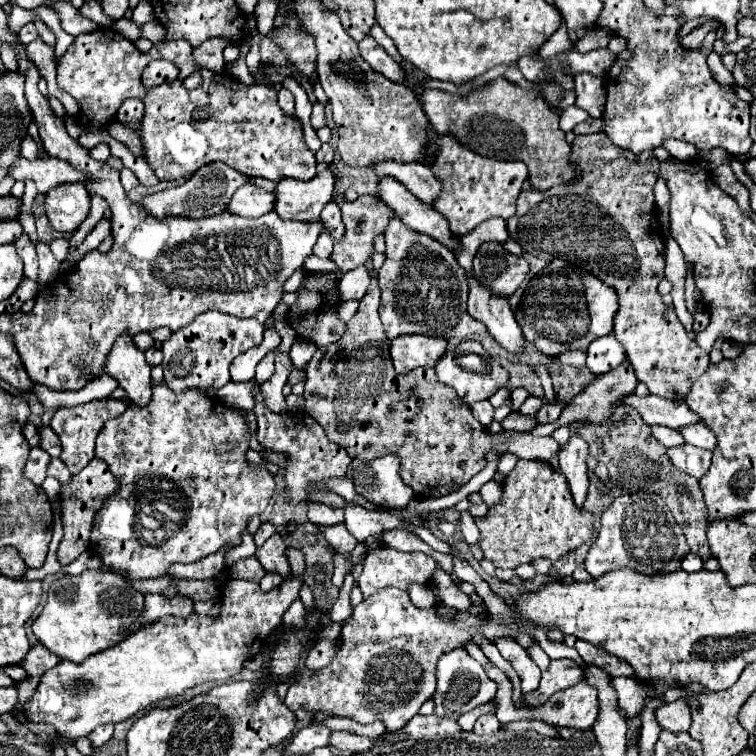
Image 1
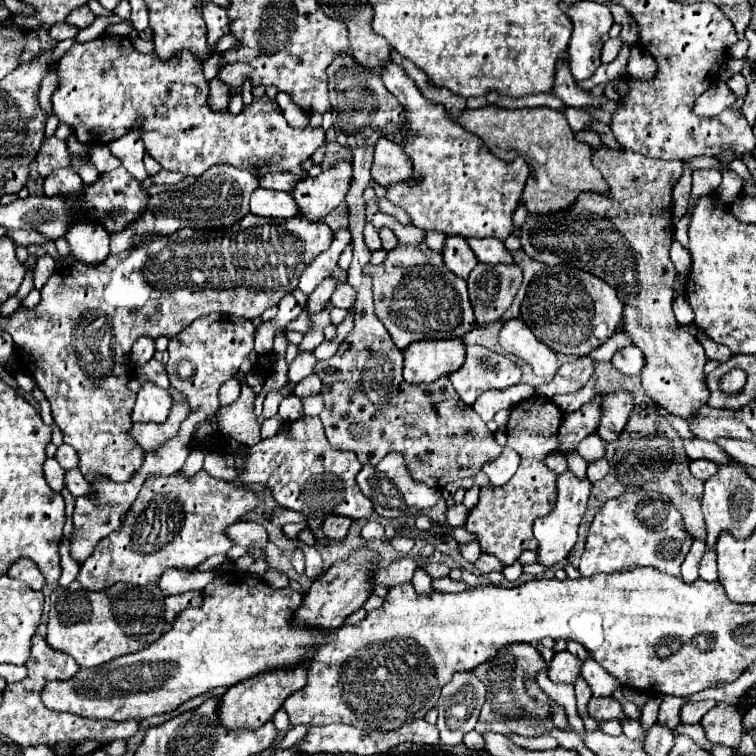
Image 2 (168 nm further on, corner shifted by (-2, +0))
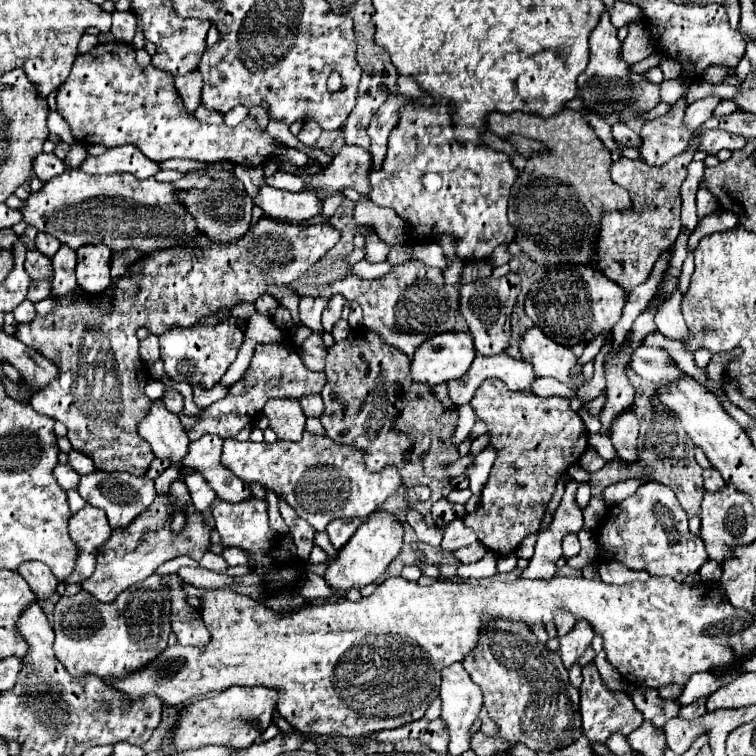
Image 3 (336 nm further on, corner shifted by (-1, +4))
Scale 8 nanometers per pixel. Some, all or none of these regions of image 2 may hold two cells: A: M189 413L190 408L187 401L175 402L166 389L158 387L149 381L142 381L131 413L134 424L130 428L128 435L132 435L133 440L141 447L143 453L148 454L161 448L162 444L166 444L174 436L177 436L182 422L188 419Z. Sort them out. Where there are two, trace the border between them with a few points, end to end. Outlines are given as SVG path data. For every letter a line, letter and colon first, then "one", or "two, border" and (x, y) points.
A: two, border (172, 400), (171, 408), (163, 422), (134, 423)

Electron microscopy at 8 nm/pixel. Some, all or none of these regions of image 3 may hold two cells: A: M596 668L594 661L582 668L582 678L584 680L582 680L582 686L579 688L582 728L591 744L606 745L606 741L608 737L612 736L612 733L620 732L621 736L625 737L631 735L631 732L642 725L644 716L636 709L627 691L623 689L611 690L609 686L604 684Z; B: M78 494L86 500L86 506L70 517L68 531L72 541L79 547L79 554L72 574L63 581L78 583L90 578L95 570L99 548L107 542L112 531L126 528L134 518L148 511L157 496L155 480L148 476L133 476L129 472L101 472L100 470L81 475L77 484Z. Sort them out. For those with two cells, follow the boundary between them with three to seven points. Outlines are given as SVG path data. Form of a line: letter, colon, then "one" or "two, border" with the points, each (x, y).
A: one
B: two, border (87, 503), (98, 507), (104, 513), (107, 522), (113, 530)

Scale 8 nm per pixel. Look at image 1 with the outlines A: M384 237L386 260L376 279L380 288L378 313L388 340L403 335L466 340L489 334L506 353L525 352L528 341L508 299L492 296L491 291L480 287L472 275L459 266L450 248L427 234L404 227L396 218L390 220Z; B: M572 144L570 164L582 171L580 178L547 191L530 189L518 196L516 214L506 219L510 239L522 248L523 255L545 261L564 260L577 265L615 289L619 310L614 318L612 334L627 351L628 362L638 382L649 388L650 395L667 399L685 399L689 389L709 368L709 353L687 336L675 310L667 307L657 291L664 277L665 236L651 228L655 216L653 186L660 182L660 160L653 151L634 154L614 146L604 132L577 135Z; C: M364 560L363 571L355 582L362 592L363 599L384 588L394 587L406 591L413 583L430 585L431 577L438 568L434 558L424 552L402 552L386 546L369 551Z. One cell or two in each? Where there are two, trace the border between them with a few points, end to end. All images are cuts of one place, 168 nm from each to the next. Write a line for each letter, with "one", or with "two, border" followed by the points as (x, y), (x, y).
A: two, border (469, 274), (467, 276), (467, 311), (486, 327), (487, 333)
B: one
C: one

